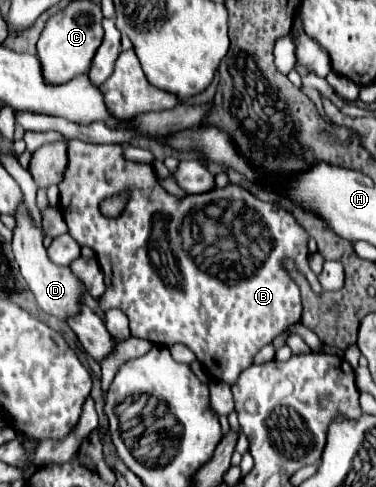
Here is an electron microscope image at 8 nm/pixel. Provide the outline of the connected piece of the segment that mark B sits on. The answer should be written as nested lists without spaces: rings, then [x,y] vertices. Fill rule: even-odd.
[[[73,138],[67,140],[67,160],[69,164],[59,184],[61,214],[69,226],[69,234],[79,244],[95,250],[97,262],[107,276],[107,292],[99,300],[99,306],[103,310],[123,310],[129,318],[131,336],[149,340],[155,346],[187,346],[211,378],[233,384],[241,370],[251,364],[253,354],[301,320],[299,288],[281,266],[283,258],[295,260],[309,284],[321,288],[307,264],[309,236],[305,230],[285,210],[255,200],[247,190],[229,184],[209,194],[177,198],[163,190],[151,164],[127,160],[119,144],[87,144]],[[121,192],[129,196],[123,214],[117,218],[103,216],[99,204]]]

